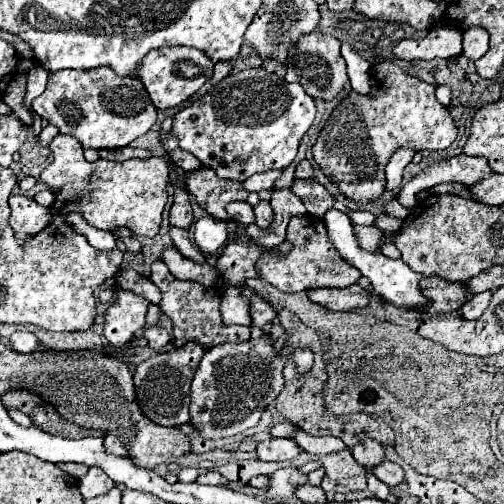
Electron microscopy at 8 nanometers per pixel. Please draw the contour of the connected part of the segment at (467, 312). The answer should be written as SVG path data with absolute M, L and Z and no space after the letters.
M483 291L483 293L479 293L479 295L473 295L469 301L467 301L467 305L463 305L459 311L461 311L461 315L465 317L465 319L477 319L487 307L489 307L489 303L491 303L491 291Z

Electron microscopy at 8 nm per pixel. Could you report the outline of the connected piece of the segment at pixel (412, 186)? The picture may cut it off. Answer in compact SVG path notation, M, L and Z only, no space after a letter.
M465 153L451 157L447 161L439 161L427 169L423 169L419 175L415 175L399 193L399 203L405 209L415 207L415 193L421 189L431 189L439 183L455 181L463 185L475 185L485 177L491 177L493 169L487 165L483 157L469 157Z

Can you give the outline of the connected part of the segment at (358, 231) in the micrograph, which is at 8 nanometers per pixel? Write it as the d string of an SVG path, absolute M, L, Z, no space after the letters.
M355 225L355 237L359 241L359 247L367 249L367 251L381 251L381 243L385 241L383 231L377 229L375 225L371 225L371 227Z

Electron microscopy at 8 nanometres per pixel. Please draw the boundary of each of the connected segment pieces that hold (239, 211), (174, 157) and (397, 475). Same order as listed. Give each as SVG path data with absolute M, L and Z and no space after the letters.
M231 201L227 205L227 213L233 221L237 223L243 223L243 225L249 225L255 221L253 217L253 207L247 203L247 201Z
M175 149L175 151L171 153L171 161L173 161L177 167L181 167L185 173L191 173L191 171L197 171L197 169L203 167L203 163L199 163L195 155L191 155L191 153L183 151L183 149Z
M383 461L381 465L377 465L375 469L373 469L373 473L375 473L375 477L377 479L381 479L383 483L387 483L389 487L395 487L395 485L399 485L399 483L403 483L403 469L399 467L399 465L395 465L395 463L391 463L391 461Z

